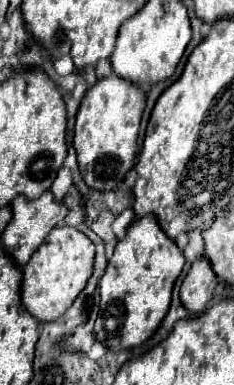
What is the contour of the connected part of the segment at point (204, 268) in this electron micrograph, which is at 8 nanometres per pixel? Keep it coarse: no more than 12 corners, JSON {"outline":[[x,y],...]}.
{"outline":[[199,259],[181,285],[191,315],[205,311],[217,287],[207,259]]}

